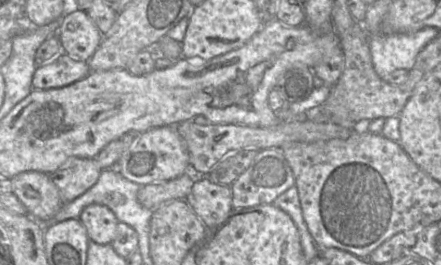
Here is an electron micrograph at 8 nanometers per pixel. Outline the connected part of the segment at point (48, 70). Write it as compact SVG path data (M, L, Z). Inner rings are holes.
M61 52L53 60L37 66L32 79L33 89L53 89L68 86L91 72L88 62L76 60Z

